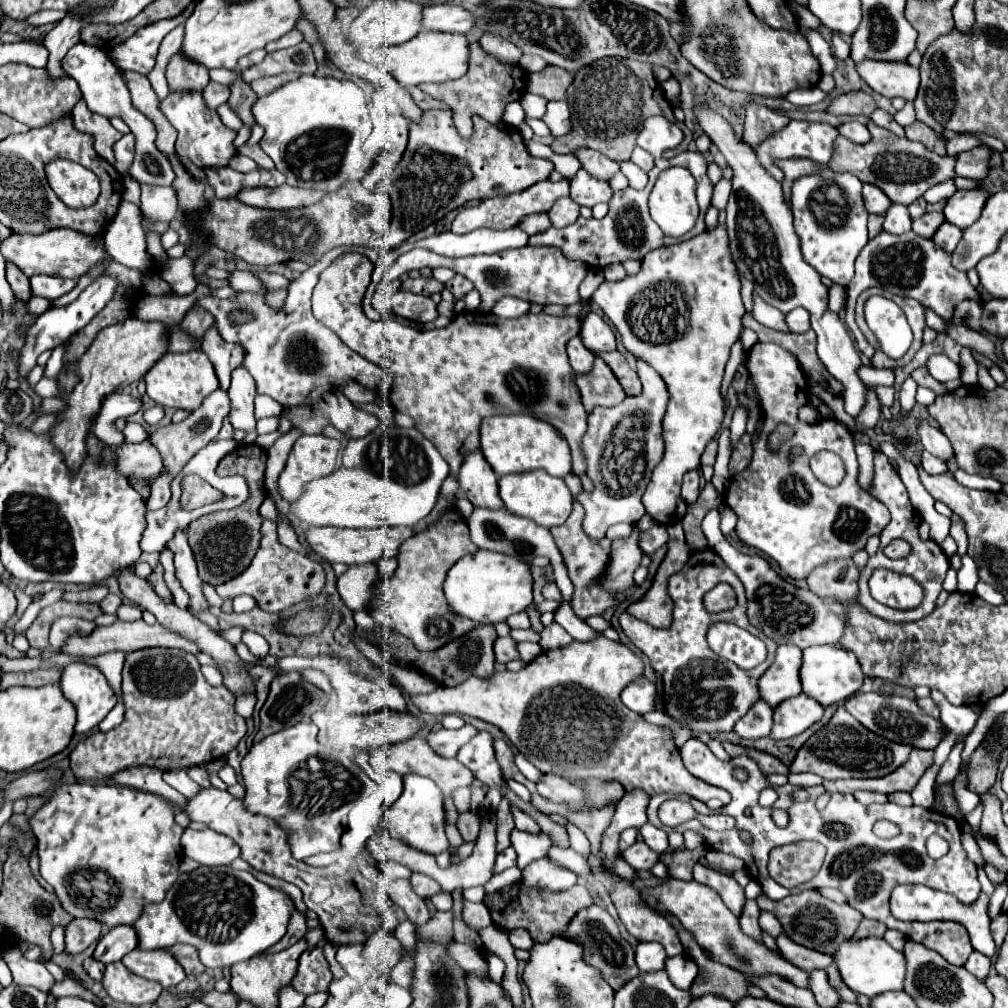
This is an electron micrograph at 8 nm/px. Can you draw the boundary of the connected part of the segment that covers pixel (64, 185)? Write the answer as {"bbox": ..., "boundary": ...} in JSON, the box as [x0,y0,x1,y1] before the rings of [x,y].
{"bbox":[46,159,100,207],"boundary":[[[60,159],[58,163],[48,163],[46,179],[58,199],[68,207],[90,207],[96,203],[96,195],[100,195],[96,175],[72,161]]]}

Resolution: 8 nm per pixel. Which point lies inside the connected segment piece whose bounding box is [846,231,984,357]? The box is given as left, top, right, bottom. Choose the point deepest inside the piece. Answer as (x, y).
(914, 266)

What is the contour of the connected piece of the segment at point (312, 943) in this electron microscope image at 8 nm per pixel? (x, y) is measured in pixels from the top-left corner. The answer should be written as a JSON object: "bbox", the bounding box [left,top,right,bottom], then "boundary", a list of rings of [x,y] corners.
{"bbox":[304,929,326,947],"boundary":[[[310,929],[310,931],[306,933],[306,937],[304,937],[304,939],[306,939],[308,947],[322,947],[322,945],[326,943],[322,929]]]}

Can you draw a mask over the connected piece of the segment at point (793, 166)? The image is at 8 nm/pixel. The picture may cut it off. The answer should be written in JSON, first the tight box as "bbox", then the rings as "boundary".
{"bbox":[780,159,816,199],"boundary":[[[786,159],[786,161],[780,161],[780,167],[786,175],[786,179],[782,181],[786,199],[788,199],[788,191],[792,187],[794,179],[798,179],[800,175],[810,175],[812,171],[816,171],[816,163],[808,163],[806,159]]]}

